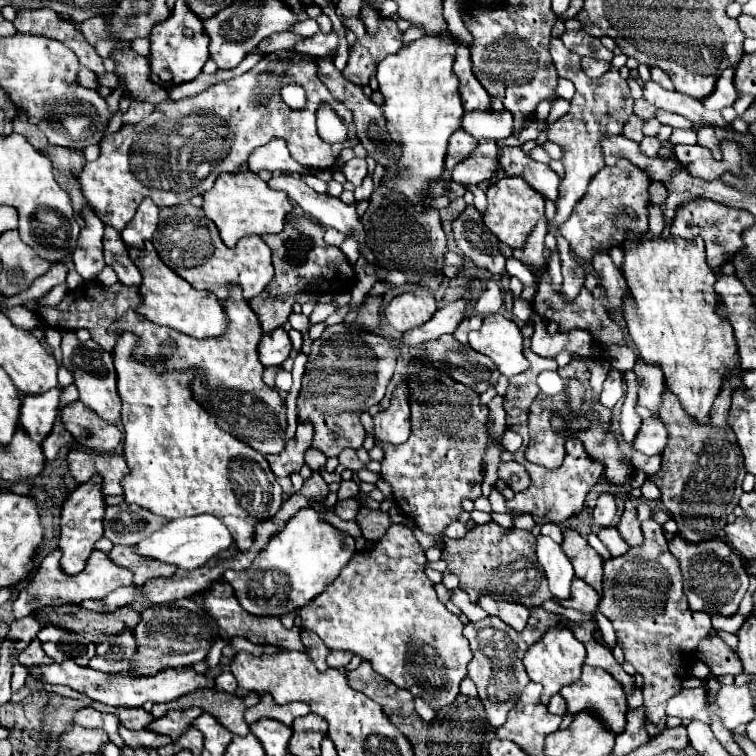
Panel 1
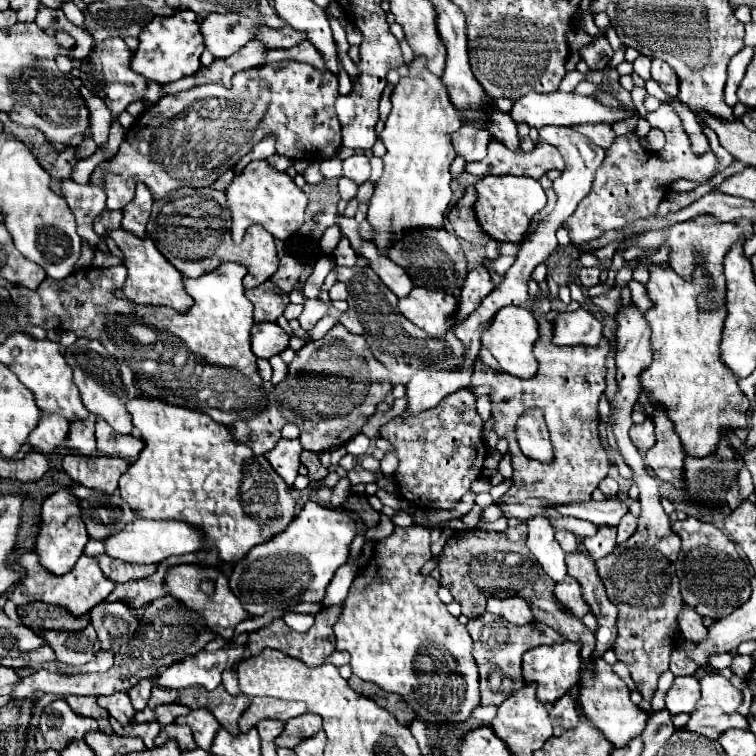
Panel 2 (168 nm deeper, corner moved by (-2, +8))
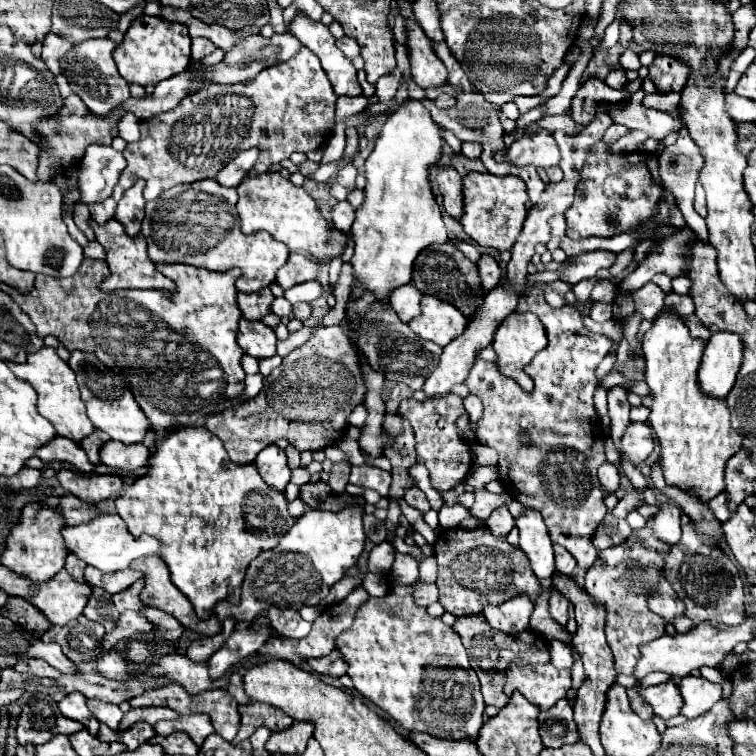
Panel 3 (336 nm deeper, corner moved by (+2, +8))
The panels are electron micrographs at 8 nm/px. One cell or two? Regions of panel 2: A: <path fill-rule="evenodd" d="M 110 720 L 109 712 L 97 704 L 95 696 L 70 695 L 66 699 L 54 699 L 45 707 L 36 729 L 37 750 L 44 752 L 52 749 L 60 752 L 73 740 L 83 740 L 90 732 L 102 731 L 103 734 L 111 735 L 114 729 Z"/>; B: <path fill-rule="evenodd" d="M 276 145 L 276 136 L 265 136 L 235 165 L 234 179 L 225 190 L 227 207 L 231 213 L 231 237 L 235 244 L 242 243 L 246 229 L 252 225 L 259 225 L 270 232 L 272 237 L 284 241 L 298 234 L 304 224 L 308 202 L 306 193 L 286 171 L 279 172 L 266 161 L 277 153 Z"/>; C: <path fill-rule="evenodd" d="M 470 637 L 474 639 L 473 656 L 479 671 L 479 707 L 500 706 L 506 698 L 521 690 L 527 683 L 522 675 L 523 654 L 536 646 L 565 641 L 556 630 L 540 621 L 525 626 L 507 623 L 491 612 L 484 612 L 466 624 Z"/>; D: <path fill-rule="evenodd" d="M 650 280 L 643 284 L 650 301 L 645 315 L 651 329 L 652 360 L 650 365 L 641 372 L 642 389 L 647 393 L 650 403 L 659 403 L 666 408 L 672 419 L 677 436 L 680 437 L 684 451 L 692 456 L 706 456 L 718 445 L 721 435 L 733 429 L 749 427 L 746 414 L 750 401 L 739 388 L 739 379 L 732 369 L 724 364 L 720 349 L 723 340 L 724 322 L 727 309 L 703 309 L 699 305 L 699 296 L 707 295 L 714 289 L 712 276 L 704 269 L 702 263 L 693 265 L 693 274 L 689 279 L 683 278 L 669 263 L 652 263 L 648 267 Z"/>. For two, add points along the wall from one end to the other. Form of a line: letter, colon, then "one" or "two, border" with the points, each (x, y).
A: two, border (65, 699), (65, 702), (73, 711), (81, 715), (91, 716), (97, 722), (99, 730)
B: two, border (265, 160), (252, 160), (235, 173)
C: one
D: one

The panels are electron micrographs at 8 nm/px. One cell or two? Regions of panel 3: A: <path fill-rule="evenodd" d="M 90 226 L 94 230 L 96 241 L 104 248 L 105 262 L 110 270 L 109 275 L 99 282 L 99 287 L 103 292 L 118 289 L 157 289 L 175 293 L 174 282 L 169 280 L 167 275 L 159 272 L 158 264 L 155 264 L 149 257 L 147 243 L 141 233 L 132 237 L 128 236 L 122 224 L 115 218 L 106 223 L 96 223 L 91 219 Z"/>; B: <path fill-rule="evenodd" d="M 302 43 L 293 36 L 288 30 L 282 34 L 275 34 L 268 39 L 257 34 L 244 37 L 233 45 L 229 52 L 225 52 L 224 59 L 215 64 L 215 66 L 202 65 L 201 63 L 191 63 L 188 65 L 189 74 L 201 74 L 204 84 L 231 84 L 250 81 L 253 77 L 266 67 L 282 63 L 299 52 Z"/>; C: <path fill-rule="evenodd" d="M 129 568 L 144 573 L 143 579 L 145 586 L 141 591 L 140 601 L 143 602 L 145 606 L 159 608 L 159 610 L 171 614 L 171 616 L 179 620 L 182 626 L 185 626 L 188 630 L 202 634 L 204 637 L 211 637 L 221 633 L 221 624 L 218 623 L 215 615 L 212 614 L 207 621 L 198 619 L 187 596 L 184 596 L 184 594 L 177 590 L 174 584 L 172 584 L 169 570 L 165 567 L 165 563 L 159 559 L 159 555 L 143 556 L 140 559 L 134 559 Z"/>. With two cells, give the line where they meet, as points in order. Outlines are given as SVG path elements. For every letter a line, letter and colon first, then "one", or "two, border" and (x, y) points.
A: one
B: one
C: one

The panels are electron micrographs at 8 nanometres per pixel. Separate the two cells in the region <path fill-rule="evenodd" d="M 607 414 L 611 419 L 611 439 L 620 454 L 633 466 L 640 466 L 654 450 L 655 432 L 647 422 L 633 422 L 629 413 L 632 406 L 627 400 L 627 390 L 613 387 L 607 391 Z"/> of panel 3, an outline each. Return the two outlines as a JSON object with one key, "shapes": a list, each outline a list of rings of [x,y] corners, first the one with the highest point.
{"shapes":[[[[613,387],[607,391],[607,414],[611,419],[611,439],[615,446],[620,447],[621,436],[624,434],[628,423],[631,422],[629,413],[632,406],[630,406],[627,400],[627,390],[623,390],[621,387]]],[[[629,422],[621,436],[620,454],[633,466],[640,466],[654,450],[655,432],[647,422]]]]}

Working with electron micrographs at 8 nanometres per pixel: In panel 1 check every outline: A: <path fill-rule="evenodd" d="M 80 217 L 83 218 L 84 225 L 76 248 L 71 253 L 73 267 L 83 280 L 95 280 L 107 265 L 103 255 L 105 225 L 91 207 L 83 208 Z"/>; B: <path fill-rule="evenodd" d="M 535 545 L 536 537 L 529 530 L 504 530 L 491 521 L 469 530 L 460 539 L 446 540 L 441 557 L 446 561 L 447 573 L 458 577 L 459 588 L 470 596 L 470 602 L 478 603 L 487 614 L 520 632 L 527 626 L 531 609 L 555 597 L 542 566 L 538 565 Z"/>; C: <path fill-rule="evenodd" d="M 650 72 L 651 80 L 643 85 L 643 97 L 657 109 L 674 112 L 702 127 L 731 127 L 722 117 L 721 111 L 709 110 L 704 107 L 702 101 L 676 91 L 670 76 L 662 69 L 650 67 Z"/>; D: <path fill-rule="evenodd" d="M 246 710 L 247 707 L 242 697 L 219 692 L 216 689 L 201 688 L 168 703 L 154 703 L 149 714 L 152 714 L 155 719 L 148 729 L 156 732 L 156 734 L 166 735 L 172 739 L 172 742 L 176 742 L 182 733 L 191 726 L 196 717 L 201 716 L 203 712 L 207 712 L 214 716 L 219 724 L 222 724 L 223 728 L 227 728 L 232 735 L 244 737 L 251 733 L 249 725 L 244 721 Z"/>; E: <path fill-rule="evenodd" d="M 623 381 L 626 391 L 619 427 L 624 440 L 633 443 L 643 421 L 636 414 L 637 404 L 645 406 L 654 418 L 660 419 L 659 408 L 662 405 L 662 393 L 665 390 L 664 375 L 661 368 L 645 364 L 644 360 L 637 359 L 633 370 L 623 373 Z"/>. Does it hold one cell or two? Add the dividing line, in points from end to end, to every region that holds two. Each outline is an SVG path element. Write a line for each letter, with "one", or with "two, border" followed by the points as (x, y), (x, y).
A: one
B: two, border (478, 602), (482, 595), (489, 595), (495, 599), (522, 603), (530, 609)
C: two, border (651, 80), (659, 83), (666, 89), (675, 89)
D: two, border (203, 711), (196, 706), (182, 709), (173, 708), (155, 719)
E: two, border (633, 370), (638, 383), (636, 390), (637, 403)

